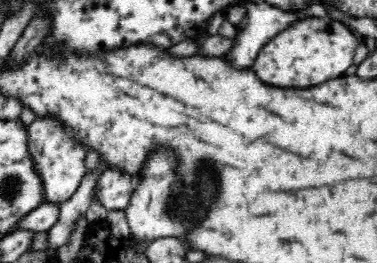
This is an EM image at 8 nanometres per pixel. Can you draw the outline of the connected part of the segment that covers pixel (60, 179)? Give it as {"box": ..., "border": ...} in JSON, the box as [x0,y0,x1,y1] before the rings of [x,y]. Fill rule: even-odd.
{"box":[27,118,85,204],"border":[[[36,118],[27,126],[28,152],[34,163],[35,171],[41,180],[42,199],[47,203],[62,204],[77,191],[81,180],[85,177],[85,149],[81,149],[77,141],[65,135],[63,127],[59,127],[53,119]]]}

